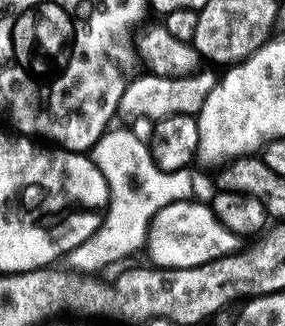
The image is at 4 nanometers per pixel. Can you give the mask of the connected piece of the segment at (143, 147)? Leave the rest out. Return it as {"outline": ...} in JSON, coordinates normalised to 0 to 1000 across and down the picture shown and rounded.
{"outline":[[[428,393],[428,577],[400,577],[400,601],[379,613],[400,613],[400,626],[375,626],[393,635],[393,656],[361,666],[358,684],[323,724],[263,764],[242,770],[232,788],[235,810],[270,837],[337,840],[372,816],[400,810],[509,758],[512,733],[523,727],[526,678],[540,669],[561,638],[596,623],[663,617],[677,604],[681,552],[663,518],[582,521],[561,515],[533,491],[526,451],[516,433],[477,417],[460,396]]]}

